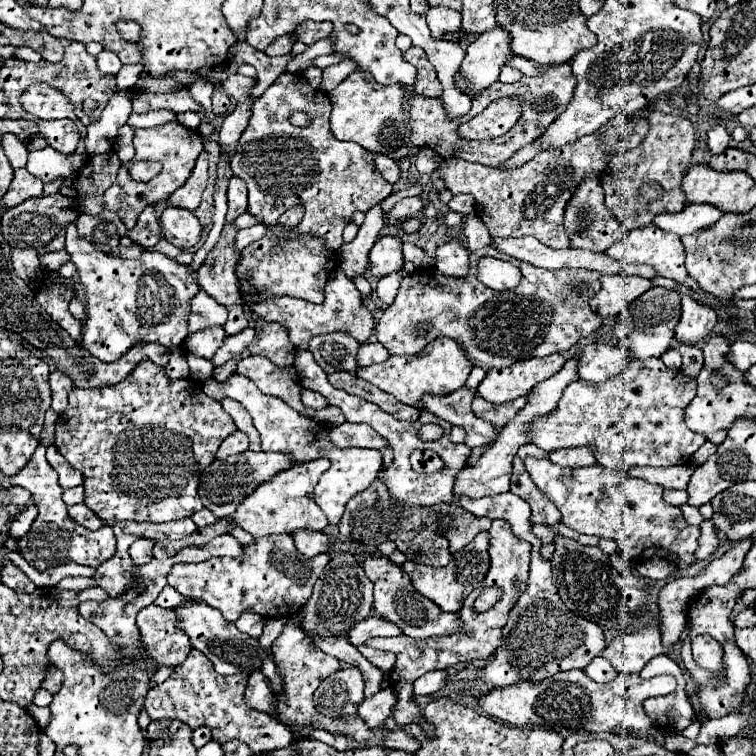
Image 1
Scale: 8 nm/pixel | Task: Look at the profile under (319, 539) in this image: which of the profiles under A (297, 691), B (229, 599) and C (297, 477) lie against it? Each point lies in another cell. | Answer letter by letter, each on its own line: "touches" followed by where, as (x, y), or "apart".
A: apart
B: touches (301, 552)
C: touches (307, 529)

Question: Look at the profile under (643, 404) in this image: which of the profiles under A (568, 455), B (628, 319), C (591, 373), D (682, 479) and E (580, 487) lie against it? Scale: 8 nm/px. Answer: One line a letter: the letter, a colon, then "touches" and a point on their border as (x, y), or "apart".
A: touches (577, 447)
B: touches (645, 358)
C: touches (607, 378)
D: touches (657, 467)
E: touches (608, 467)

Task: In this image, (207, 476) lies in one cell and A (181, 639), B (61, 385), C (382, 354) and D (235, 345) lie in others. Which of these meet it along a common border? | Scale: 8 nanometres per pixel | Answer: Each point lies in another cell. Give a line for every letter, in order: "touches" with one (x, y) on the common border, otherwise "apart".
A: apart
B: apart
C: apart
D: apart

